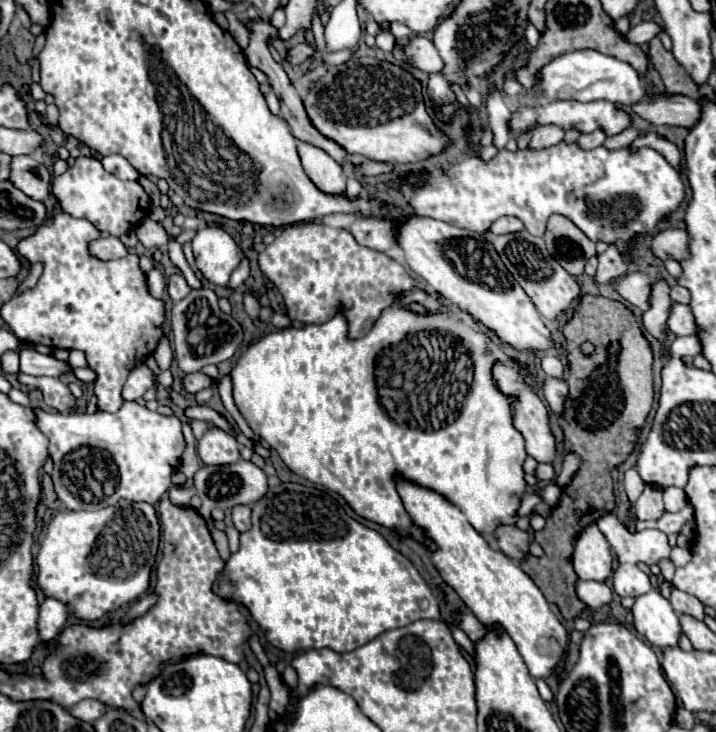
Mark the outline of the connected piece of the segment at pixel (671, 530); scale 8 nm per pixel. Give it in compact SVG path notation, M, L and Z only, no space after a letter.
M681 511L676 515L665 512L663 516L656 521L638 521L635 530L641 531L646 528L657 528L662 530L670 538L674 538L678 535L689 518L693 518L693 516L681 516Z

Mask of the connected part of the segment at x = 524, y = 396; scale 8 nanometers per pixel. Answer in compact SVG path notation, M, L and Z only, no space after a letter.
M497 361L493 367L491 367L491 375L493 375L493 381L497 385L497 389L511 397L513 403L511 403L511 417L513 417L513 427L523 435L525 439L525 451L527 455L531 455L533 459L537 459L539 463L551 463L553 457L555 457L555 439L549 431L549 421L547 421L547 409L543 405L543 401L535 395L535 391L521 379L519 375L519 369L511 363L511 361Z

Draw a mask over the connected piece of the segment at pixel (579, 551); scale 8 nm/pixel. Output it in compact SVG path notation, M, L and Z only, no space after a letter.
M597 525L585 527L573 551L573 567L577 577L587 581L605 581L611 575L611 561L609 543Z

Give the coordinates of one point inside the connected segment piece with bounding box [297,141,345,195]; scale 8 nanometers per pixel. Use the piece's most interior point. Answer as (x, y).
(322, 169)

